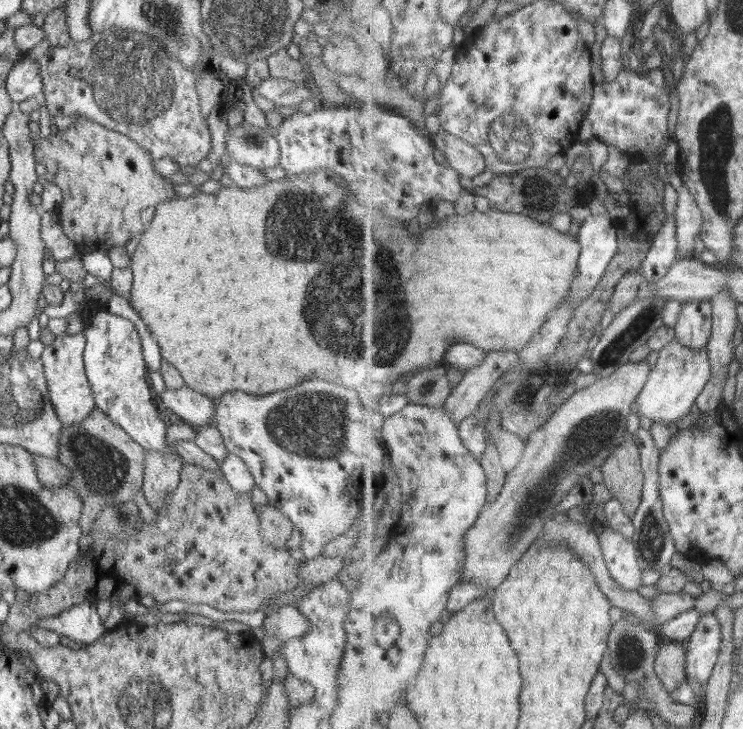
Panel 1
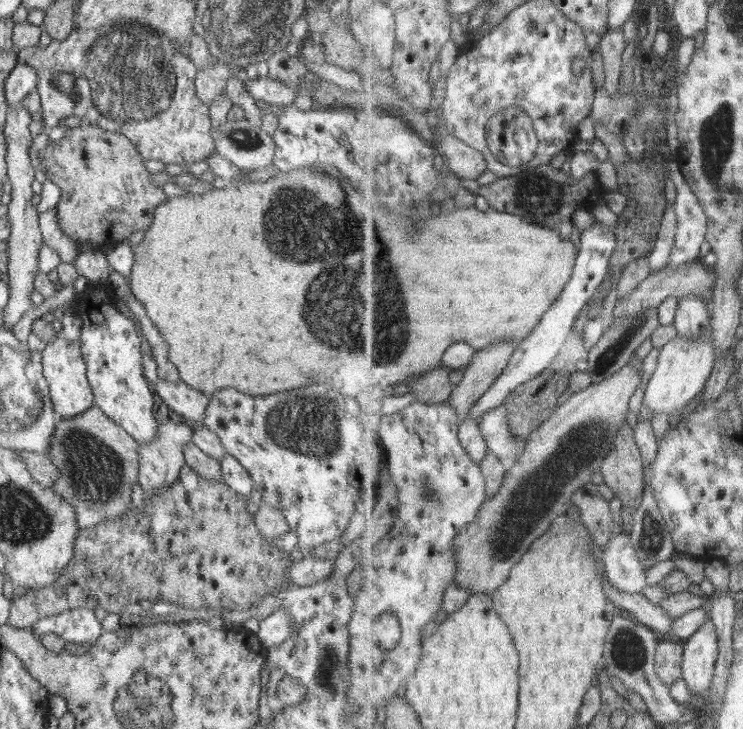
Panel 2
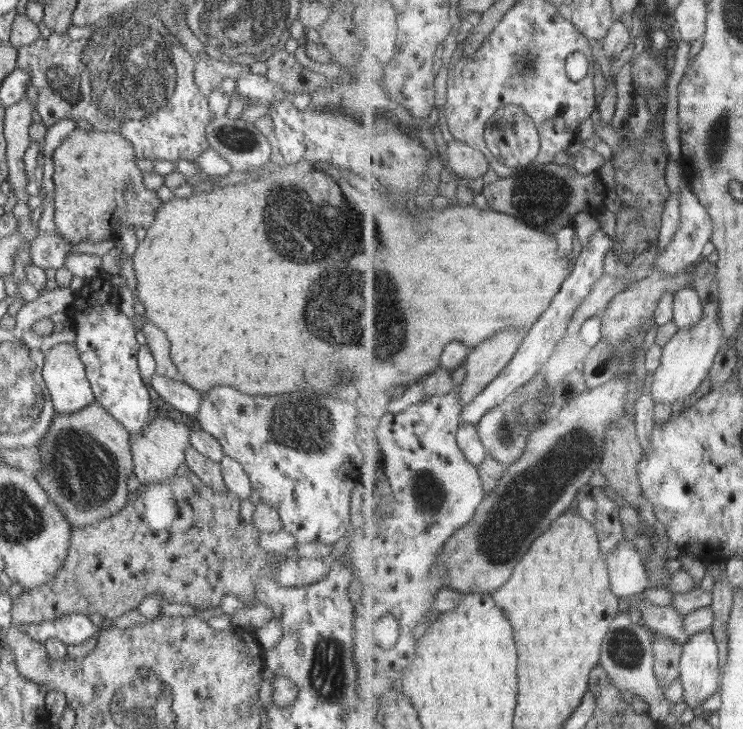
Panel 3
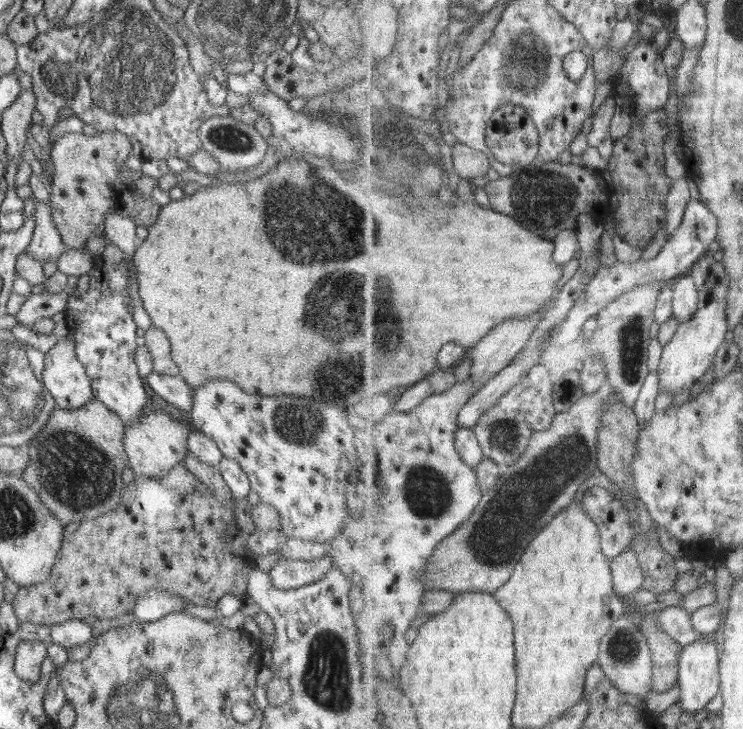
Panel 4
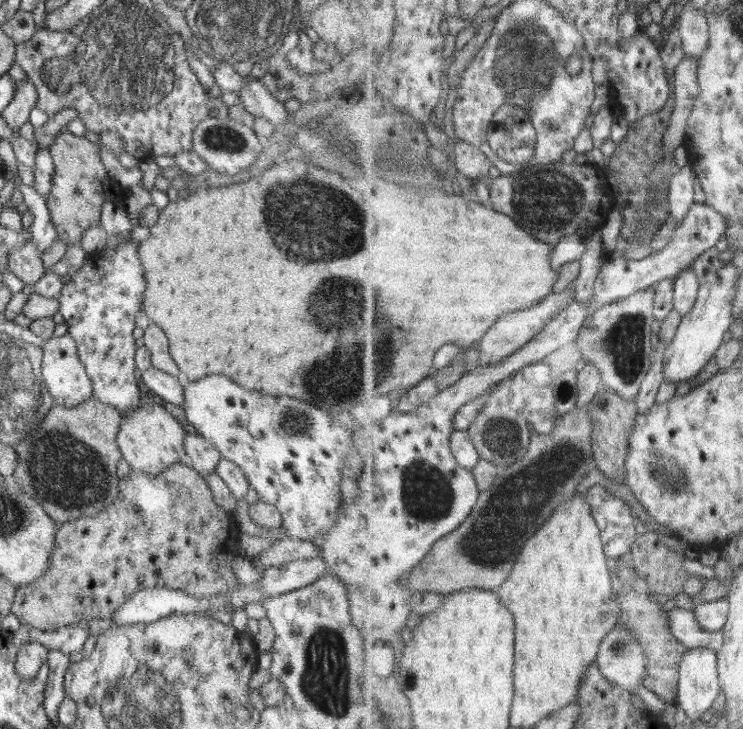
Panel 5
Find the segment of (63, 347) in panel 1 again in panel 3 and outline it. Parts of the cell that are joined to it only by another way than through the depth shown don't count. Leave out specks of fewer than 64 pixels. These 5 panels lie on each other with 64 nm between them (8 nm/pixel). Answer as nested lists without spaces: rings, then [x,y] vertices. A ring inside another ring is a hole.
[[[60,342],[45,353],[41,376],[47,384],[51,398],[51,412],[68,414],[78,412],[95,401],[90,381],[85,374],[85,366],[78,355],[74,343]]]

